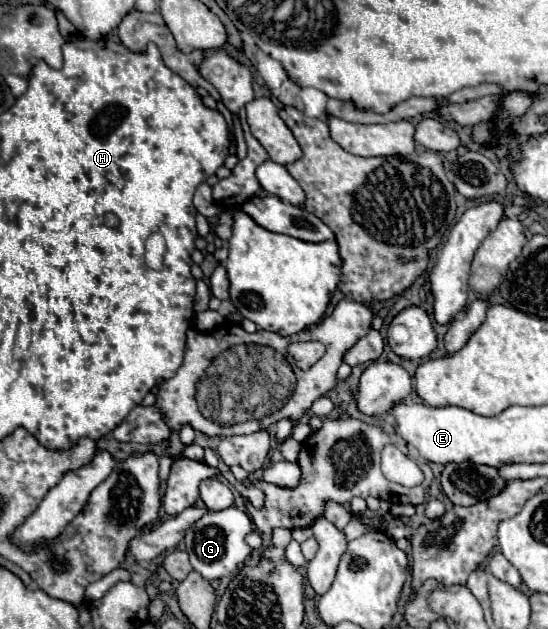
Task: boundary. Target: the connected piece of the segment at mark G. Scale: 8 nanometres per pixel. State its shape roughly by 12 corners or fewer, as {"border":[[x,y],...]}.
{"border":[[206,511],[186,531],[194,571],[206,581],[252,555],[250,515]]}

